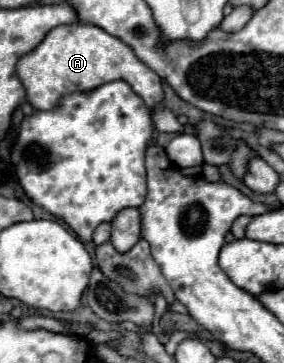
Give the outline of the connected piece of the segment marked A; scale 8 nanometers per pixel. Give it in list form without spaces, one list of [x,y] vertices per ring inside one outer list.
[[[73,23],[51,29],[31,53],[19,59],[17,77],[23,81],[27,101],[39,111],[51,111],[61,105],[63,97],[79,91],[91,91],[111,81],[127,81],[131,89],[145,101],[149,111],[163,103],[163,87],[159,75],[143,65],[143,61],[135,57],[127,43],[119,41],[97,25]]]

